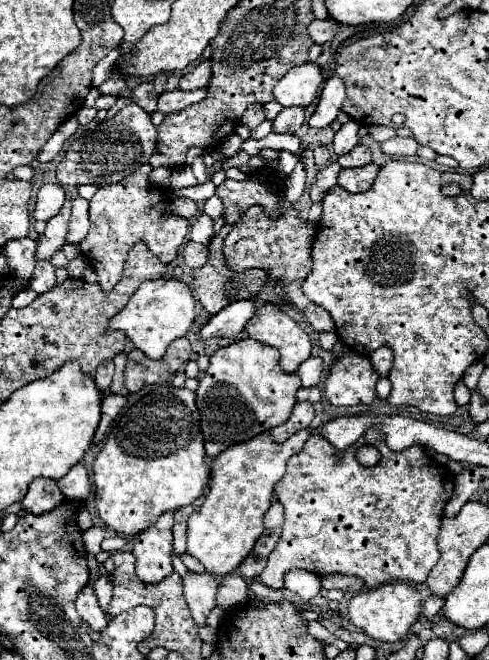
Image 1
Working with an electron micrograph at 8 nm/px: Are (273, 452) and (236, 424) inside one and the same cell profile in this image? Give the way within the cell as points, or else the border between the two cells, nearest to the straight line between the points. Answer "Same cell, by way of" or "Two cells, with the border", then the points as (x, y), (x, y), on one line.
Two cells, with the border (212, 458), (219, 456), (219, 453), (228, 449), (231, 445), (244, 443), (250, 438), (256, 437), (259, 433), (270, 432)

